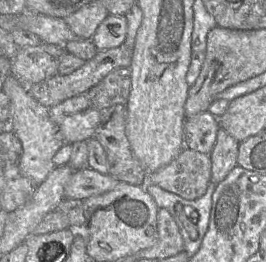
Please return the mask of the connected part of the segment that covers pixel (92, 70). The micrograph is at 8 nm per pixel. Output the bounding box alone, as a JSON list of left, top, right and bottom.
[27,47,134,108]

